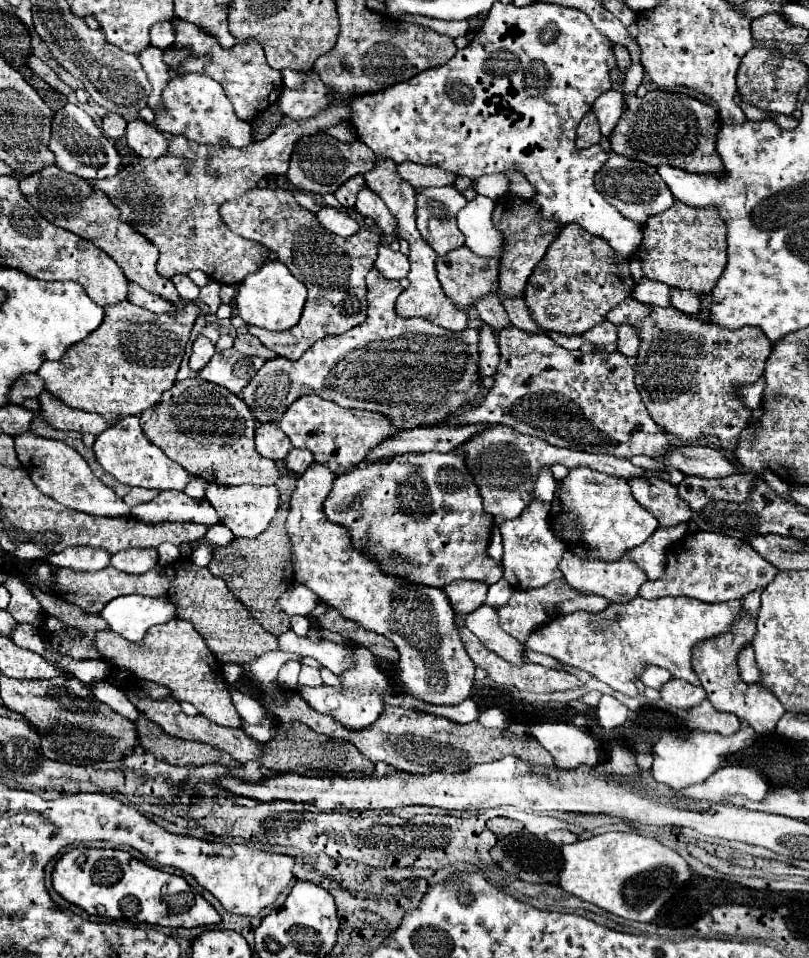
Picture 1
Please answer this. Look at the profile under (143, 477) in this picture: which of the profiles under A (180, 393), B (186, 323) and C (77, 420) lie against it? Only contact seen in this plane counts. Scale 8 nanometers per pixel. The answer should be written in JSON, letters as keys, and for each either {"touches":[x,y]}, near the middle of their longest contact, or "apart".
{"A":{"touches":[162,450]},"B":{"touches":[128,415]},"C":{"touches":[106,428]}}

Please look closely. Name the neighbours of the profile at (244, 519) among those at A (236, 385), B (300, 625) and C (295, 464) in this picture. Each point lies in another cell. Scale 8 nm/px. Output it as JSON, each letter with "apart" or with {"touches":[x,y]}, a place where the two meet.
{"A":"apart","B":"apart","C":"apart"}

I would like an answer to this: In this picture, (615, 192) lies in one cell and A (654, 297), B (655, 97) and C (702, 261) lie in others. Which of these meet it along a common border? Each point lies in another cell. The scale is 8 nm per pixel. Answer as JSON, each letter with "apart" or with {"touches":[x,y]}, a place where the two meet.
{"A":"apart","B":{"touches":[629,157]},"C":{"touches":[659,212]}}

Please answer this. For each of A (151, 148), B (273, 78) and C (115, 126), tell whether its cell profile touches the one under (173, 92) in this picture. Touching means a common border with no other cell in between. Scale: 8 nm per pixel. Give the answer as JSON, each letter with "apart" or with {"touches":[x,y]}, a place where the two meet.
{"A":{"touches":[159,130]},"B":{"touches":[221,88]},"C":"apart"}

